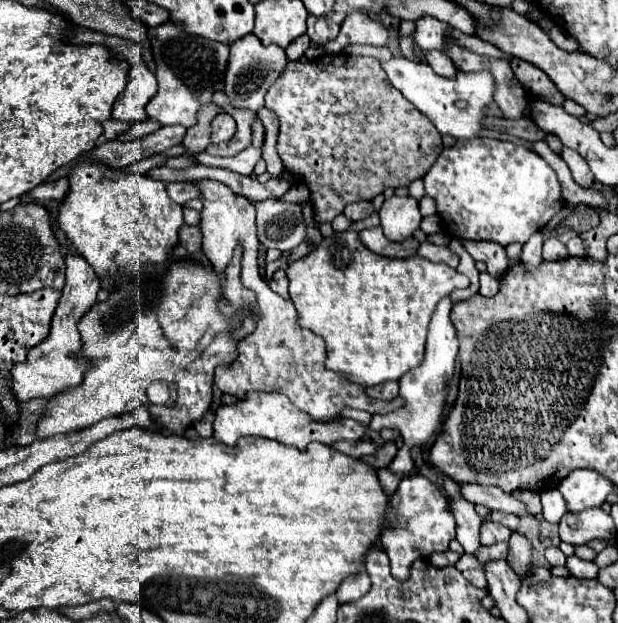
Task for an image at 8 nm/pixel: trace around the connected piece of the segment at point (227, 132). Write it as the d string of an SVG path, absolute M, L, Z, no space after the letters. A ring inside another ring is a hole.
M219 113L211 121L211 143L215 143L215 145L225 143L233 137L233 133L235 133L235 121L227 113Z

